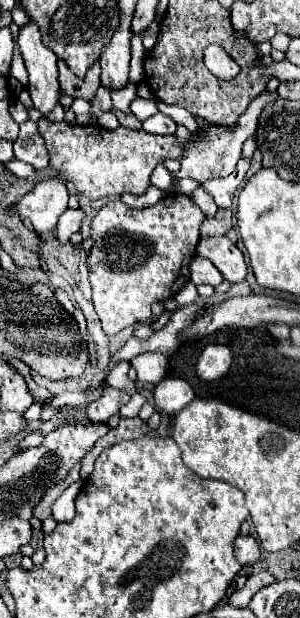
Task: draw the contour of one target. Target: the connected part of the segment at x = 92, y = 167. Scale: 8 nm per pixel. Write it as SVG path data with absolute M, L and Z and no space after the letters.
M161 112L147 118L143 122L143 130L105 130L101 126L71 126L65 122L49 122L47 118L39 118L37 128L51 154L51 168L61 172L69 182L75 184L79 194L91 200L121 194L145 194L151 184L149 176L153 168L167 158L181 160L181 152L185 152L187 148L187 144L177 146L175 136L157 136L175 134L177 130L177 124Z

